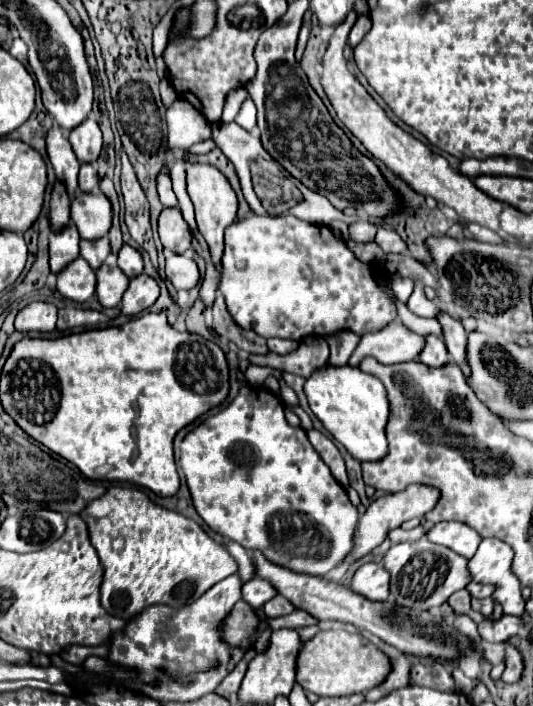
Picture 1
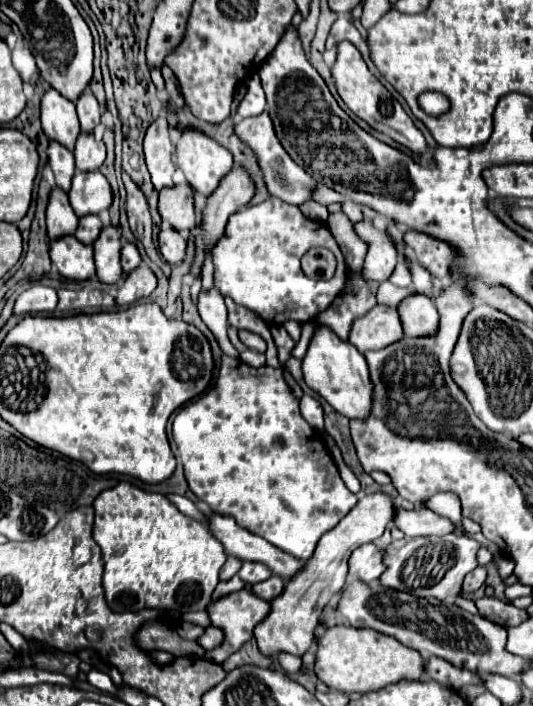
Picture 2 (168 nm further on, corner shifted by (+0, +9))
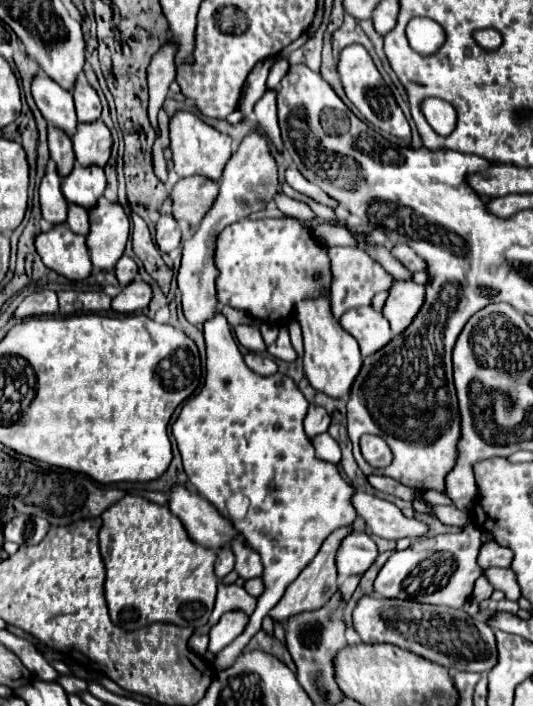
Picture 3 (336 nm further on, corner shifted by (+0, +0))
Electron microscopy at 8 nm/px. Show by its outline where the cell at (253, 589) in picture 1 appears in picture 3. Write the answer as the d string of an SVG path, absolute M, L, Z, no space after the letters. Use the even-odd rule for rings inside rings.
M233 540L233 548L235 552L235 570L239 572L239 576L243 580L249 580L249 578L255 578L255 576L261 576L263 572L263 564L261 564L261 558L259 558L259 552L253 550L251 546L243 544L241 540Z

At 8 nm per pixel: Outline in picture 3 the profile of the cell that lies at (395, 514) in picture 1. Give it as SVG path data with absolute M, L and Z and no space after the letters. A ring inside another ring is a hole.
M343 526L339 530L335 530L333 534L329 534L329 538L321 544L321 550L315 554L315 558L301 570L301 574L287 586L285 590L285 596L279 600L279 604L269 612L269 616L275 620L275 622L287 622L291 616L299 614L299 612L305 612L305 610L317 610L321 608L321 604L325 604L337 590L337 566L335 566L335 552L337 552L337 546L341 542L341 538L353 528L351 526Z

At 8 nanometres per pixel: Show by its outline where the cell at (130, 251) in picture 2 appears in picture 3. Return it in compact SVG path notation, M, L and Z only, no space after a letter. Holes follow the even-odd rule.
M121 256L121 260L115 266L115 276L117 276L119 284L127 286L137 276L137 264L129 256Z

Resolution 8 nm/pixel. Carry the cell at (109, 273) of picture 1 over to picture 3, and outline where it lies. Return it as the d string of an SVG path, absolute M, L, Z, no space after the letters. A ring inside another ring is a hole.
M101 196L101 200L97 200L97 204L87 212L87 248L91 254L91 262L99 270L109 270L123 256L129 236L129 218L119 202L111 202L105 196Z

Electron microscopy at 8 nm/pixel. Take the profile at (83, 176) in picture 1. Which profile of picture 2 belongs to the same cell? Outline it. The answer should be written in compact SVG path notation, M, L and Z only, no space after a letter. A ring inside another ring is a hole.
M81 133L73 155L77 171L97 171L105 161L105 145L103 141L95 141L93 135Z

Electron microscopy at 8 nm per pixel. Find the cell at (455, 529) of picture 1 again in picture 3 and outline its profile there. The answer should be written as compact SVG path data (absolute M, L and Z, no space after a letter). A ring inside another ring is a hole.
M361 490L353 492L353 508L357 518L365 524L365 530L379 538L399 540L403 536L411 536L411 540L415 540L427 532L423 522L405 518L395 504Z

